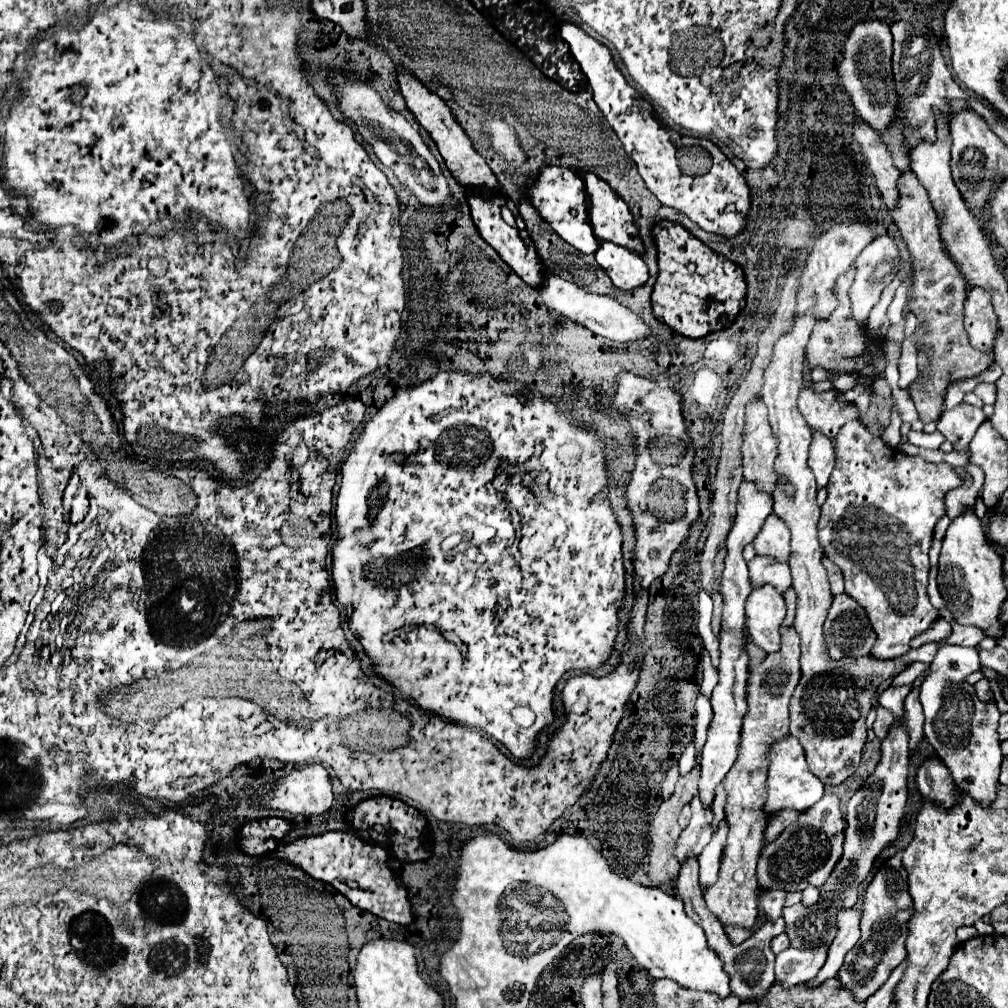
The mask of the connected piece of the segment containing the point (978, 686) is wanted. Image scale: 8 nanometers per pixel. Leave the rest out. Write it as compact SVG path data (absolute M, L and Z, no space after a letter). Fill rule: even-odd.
M981 678L979 682L975 682L973 684L973 692L975 692L975 696L979 696L981 702L995 702L995 696L991 692L989 678Z

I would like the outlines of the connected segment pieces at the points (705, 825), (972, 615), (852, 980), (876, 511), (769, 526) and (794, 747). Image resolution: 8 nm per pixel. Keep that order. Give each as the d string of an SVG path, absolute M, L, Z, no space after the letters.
M695 798L691 802L691 810L693 810L693 816L691 816L691 822L689 826L681 832L675 848L673 848L673 854L679 862L685 862L689 856L699 856L701 850L709 844L711 840L711 820L713 820L713 812L711 810L705 810L701 808L701 802L699 798Z
M973 510L963 512L951 522L943 538L937 582L939 592L945 600L945 608L953 614L955 622L977 626L985 636L991 636L995 640L1005 636L1007 624L999 620L1001 604L1007 598L1007 588L1003 584L1003 558L995 554L995 548L983 534L981 520Z
M901 852L887 860L875 874L873 882L867 886L863 898L863 918L861 918L861 938L847 952L843 968L837 972L837 980L841 988L853 992L857 1002L867 1000L873 996L889 978L889 974L905 960L905 936L907 936L907 922L909 912L913 906L909 904L909 894L905 892L907 876L901 868Z
M847 422L835 436L835 468L827 484L827 500L821 506L819 540L825 556L833 560L845 576L845 594L865 608L877 642L871 654L879 660L895 660L909 652L911 638L925 632L935 620L937 610L929 604L927 574L929 548L933 528L945 516L945 494L963 482L949 464L933 464L921 456L907 456L887 446L879 436L871 434L863 424Z
M771 514L759 536L753 540L755 550L759 556L771 556L777 562L789 562L791 558L791 540L789 540L789 528L783 520L779 520L775 514Z
M785 736L783 740L775 742L769 752L769 778L767 778L767 816L771 816L775 810L781 808L795 808L795 810L805 810L813 806L817 800L823 796L823 782L811 774L807 762L805 762L805 752L801 744L797 742L795 736Z

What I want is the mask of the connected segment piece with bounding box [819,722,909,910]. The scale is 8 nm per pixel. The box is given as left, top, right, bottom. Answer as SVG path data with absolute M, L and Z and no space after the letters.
M903 724L891 728L887 738L881 742L881 758L873 774L863 782L863 786L853 794L847 804L847 828L843 854L833 868L827 882L819 888L821 898L827 908L853 908L859 898L859 884L863 884L873 870L877 856L891 846L903 828L905 804L907 804L907 768L909 768L909 748L907 748L907 732Z

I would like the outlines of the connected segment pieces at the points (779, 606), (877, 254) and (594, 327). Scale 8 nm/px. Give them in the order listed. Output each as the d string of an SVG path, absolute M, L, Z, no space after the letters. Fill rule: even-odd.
M755 588L747 600L747 628L755 644L767 652L777 652L781 648L781 622L785 618L785 600L773 588Z
M887 234L875 238L869 246L863 248L863 252L855 260L855 280L849 288L851 316L853 316L855 322L863 324L869 318L871 308L879 302L883 288L895 278L897 270L899 270L899 250L897 250L897 244L893 242L893 238L889 238Z
M551 270L545 272L543 286L535 294L537 294L537 298L543 300L545 306L557 310L559 314L565 314L573 322L583 324L585 328L589 328L591 332L595 332L603 338L609 338L609 340L615 340L615 342L633 342L633 340L641 340L641 338L651 336L651 328L637 314L633 314L629 308L619 304L615 298L587 292L587 290L579 288L577 284L573 284L569 280L563 280L561 276L557 276Z

